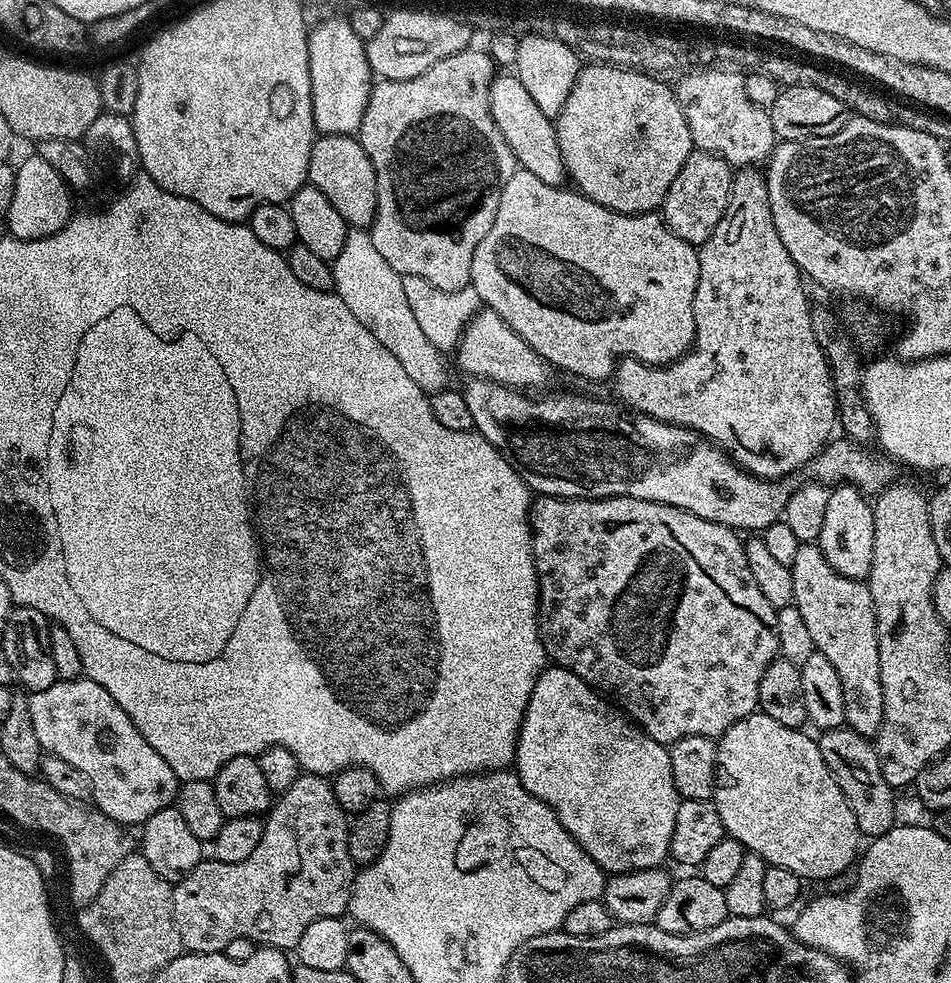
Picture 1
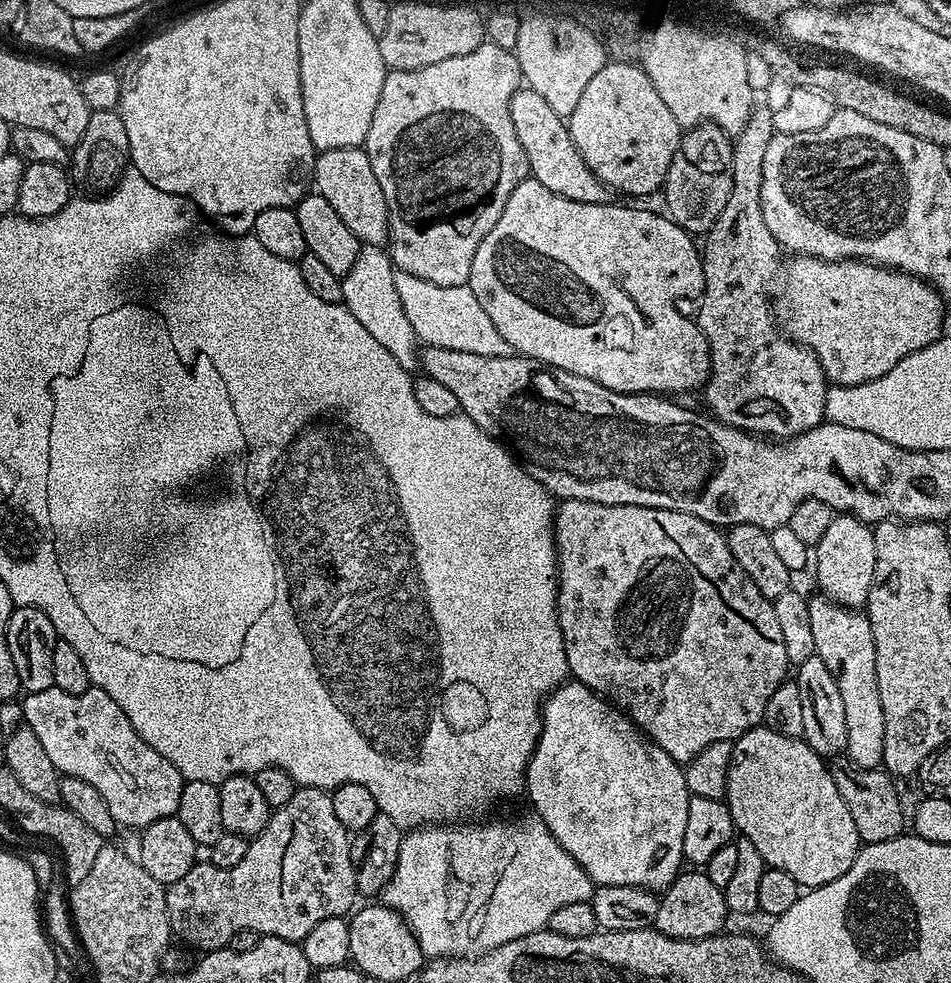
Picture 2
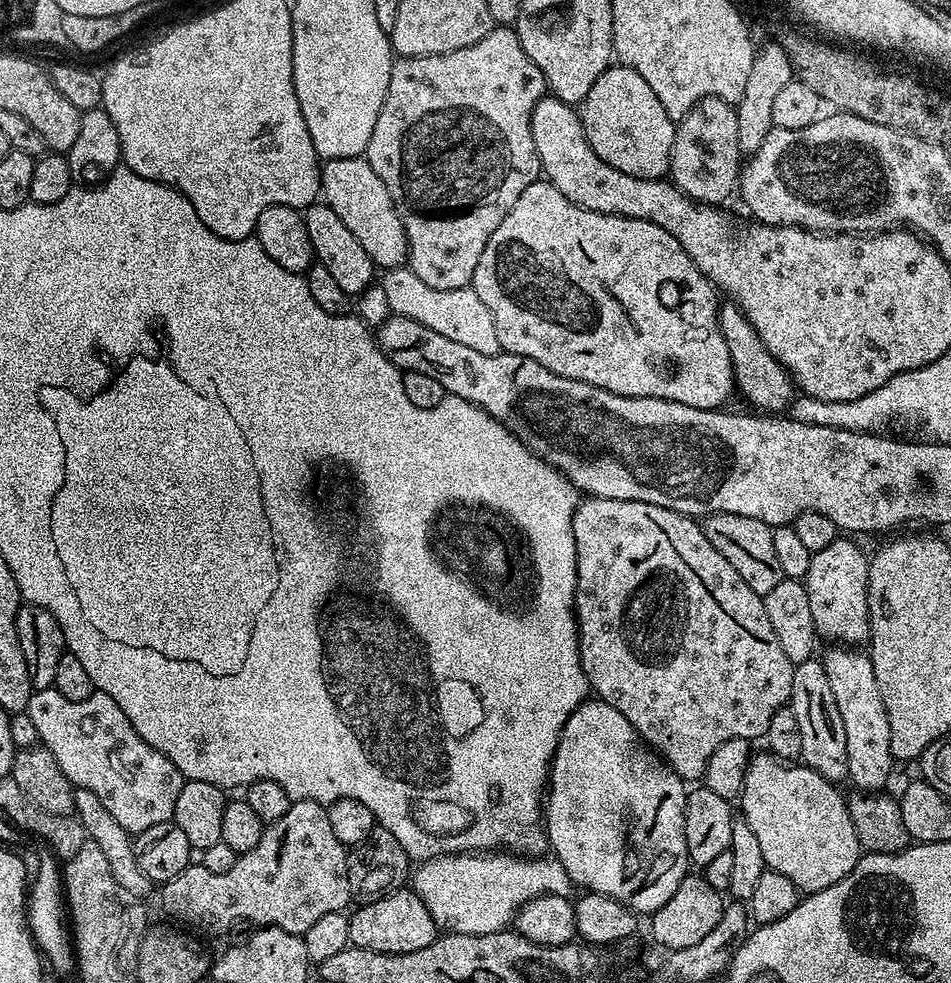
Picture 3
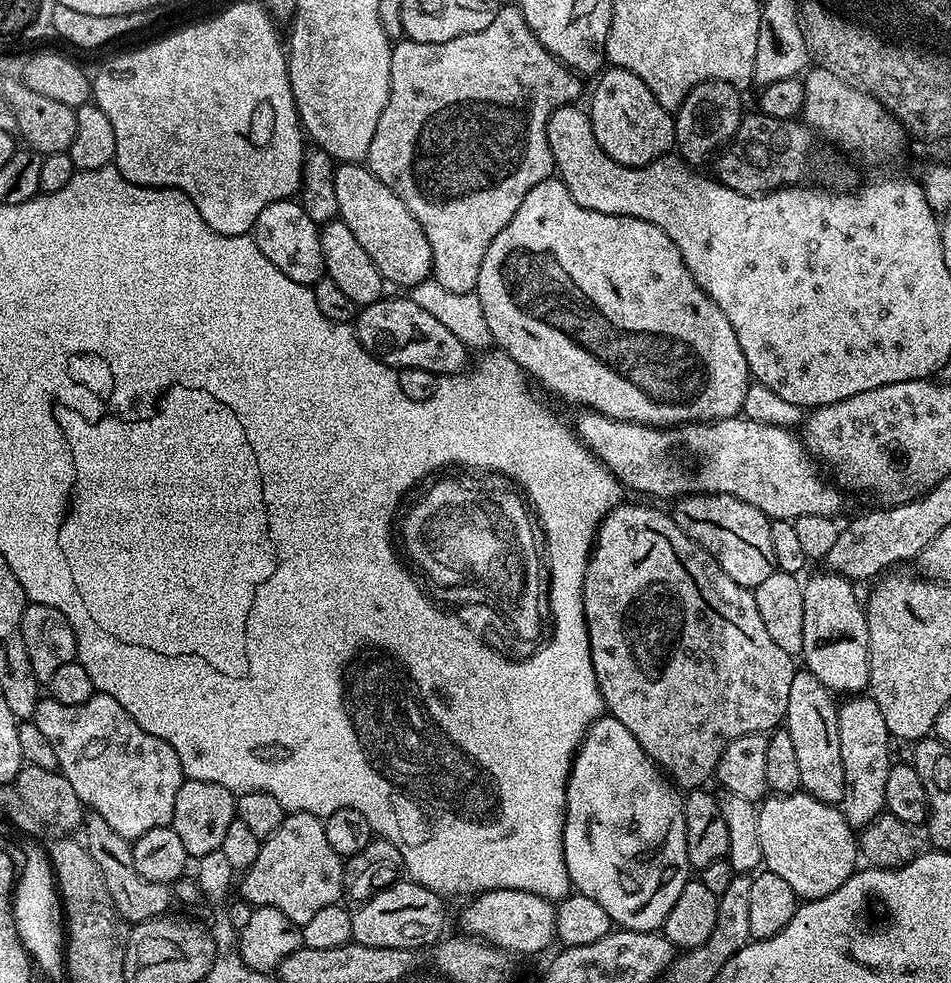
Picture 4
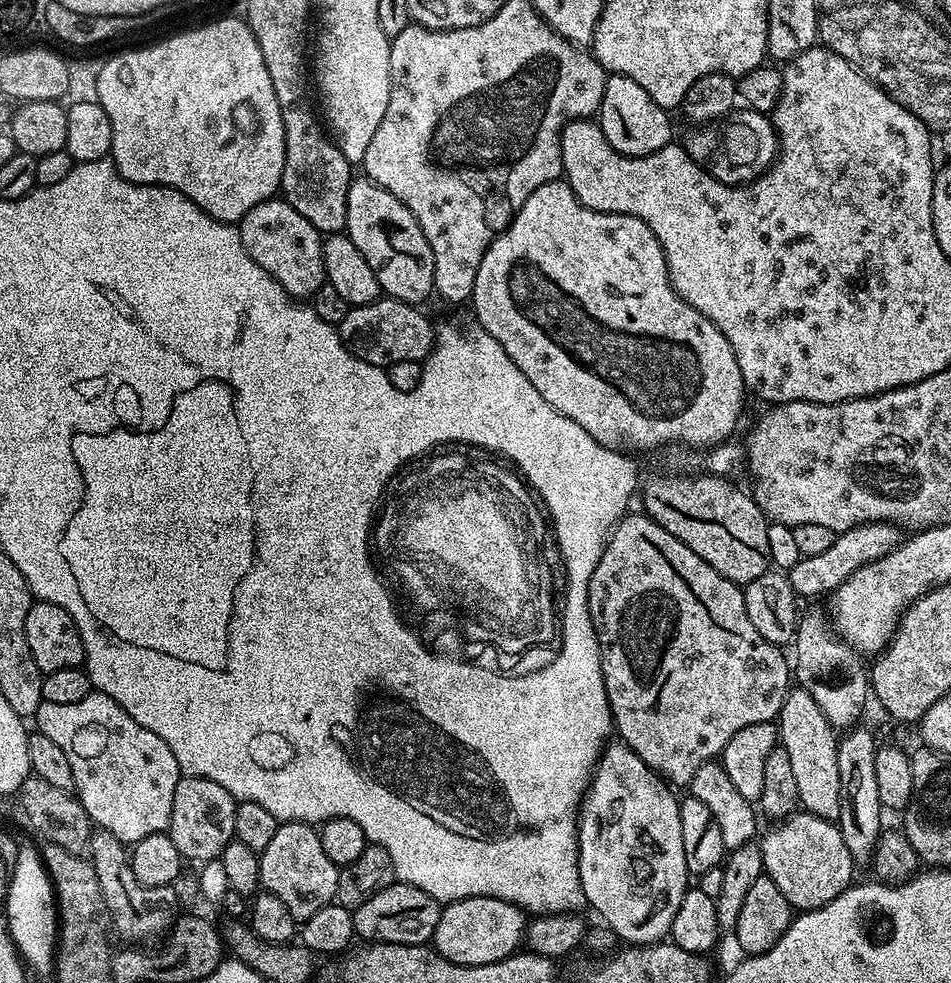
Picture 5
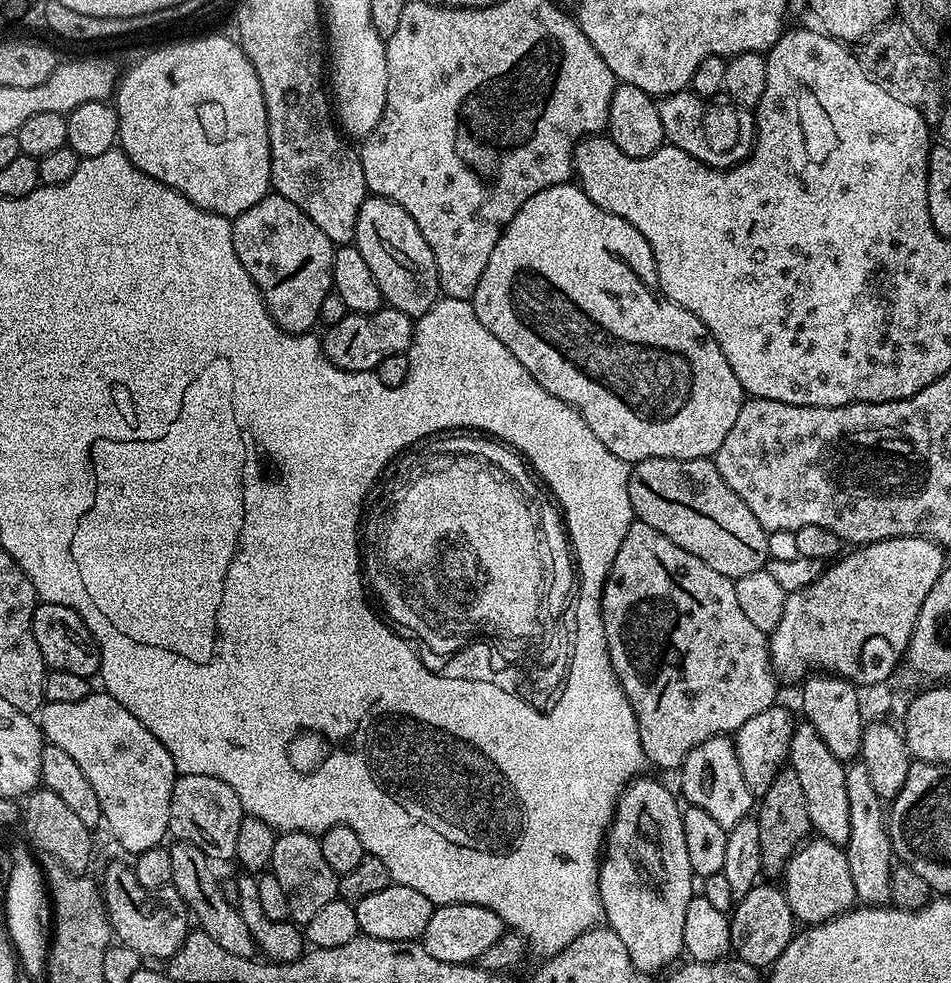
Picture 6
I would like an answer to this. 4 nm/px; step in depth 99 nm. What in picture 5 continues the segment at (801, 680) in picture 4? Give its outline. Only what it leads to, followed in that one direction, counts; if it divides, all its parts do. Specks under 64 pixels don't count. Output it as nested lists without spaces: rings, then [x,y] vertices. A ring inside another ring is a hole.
[[[793,687],[784,700],[778,717],[778,744],[790,758],[798,785],[800,808],[823,820],[839,821],[842,810],[842,777],[838,774],[838,732],[822,712],[818,702],[814,702],[811,694],[802,687]]]

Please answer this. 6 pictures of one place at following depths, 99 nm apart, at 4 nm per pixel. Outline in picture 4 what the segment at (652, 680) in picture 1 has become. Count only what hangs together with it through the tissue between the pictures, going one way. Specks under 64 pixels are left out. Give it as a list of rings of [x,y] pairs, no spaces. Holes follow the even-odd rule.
[[[621,502],[604,515],[600,527],[596,530],[596,542],[586,566],[582,598],[586,630],[590,638],[590,658],[607,715],[622,722],[622,726],[626,726],[626,730],[634,734],[638,746],[646,750],[657,768],[667,773],[681,789],[703,789],[707,785],[704,783],[713,779],[718,762],[722,758],[722,750],[726,750],[726,746],[730,746],[734,738],[742,738],[742,734],[755,732],[768,734],[784,724],[786,706],[790,702],[790,682],[794,682],[794,674],[798,671],[797,665],[792,665],[795,664],[793,657],[788,656],[782,646],[776,645],[774,638],[770,638],[770,633],[762,622],[762,614],[758,614],[755,595],[749,589],[738,586],[738,582],[734,582],[734,578],[730,578],[730,574],[726,574],[726,570],[722,570],[722,566],[714,562],[714,558],[705,548],[695,544],[672,521],[667,511],[659,512],[658,509],[647,508],[644,504]]]

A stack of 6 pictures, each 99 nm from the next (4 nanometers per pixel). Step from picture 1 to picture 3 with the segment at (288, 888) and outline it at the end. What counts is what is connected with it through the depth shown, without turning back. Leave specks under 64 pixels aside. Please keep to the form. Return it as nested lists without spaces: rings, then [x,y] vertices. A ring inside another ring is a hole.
[[[317,800],[295,801],[290,806],[290,810],[286,810],[286,814],[282,814],[282,818],[278,818],[274,823],[265,827],[262,838],[258,838],[258,846],[254,846],[254,850],[246,850],[237,855],[233,868],[226,870],[226,874],[214,874],[212,871],[206,870],[204,863],[200,865],[188,864],[186,870],[182,870],[182,874],[178,874],[175,878],[167,880],[159,891],[160,900],[164,903],[165,910],[177,920],[177,922],[175,921],[177,925],[183,926],[188,930],[197,928],[198,931],[205,932],[208,936],[220,937],[228,933],[230,926],[234,926],[234,922],[238,922],[239,920],[249,920],[257,926],[281,928],[287,932],[302,934],[306,930],[310,930],[310,926],[314,926],[314,922],[318,922],[318,918],[322,918],[325,914],[344,912],[347,909],[347,904],[350,904],[352,900],[352,895],[350,894],[350,878],[348,877],[348,852],[346,851],[346,845],[338,842],[338,837],[334,835],[334,830],[330,827],[328,809],[325,805],[319,804]]]

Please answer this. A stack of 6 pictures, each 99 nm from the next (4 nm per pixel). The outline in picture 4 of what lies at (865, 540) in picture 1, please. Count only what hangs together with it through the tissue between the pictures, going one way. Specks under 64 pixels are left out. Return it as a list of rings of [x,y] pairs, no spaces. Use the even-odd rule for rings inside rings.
[[[823,570],[803,585],[803,667],[833,694],[860,694],[868,688],[868,618],[865,605],[856,597],[853,581],[837,572]]]

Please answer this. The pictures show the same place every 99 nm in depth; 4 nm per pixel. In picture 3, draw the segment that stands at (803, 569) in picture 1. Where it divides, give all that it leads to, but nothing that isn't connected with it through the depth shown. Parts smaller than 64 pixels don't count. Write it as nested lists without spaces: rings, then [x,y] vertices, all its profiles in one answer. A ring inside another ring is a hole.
[[[856,646],[829,648],[832,649],[822,656],[822,663],[830,690],[834,693],[834,702],[838,702],[842,727],[846,730],[848,780],[853,789],[862,792],[887,789],[894,767],[890,750],[890,718],[886,718],[886,702],[882,702],[882,690],[878,690],[878,678],[874,678],[871,655]]]

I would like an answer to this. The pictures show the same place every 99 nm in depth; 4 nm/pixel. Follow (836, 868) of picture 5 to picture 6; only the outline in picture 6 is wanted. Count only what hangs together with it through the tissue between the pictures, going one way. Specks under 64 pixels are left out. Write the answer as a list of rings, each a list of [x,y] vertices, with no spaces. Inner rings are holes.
[[[819,838],[809,839],[793,852],[784,865],[782,891],[793,916],[801,925],[824,924],[857,903],[854,882],[850,878],[848,853],[841,845]]]

